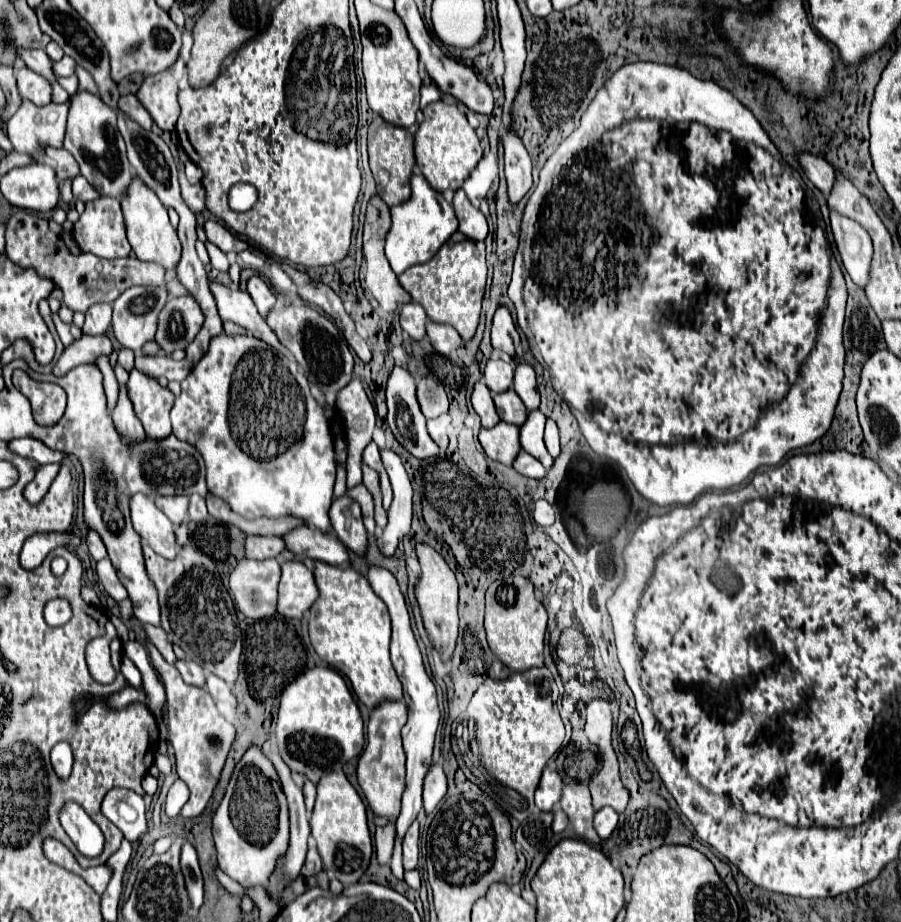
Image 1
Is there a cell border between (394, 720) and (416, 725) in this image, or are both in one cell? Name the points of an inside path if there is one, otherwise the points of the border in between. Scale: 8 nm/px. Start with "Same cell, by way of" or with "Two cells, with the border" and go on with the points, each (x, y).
Two cells, with the border (402, 804), (402, 796), (405, 792), (406, 787), (406, 753), (402, 744), (402, 730), (408, 719), (408, 709), (406, 708), (405, 701), (402, 700)

